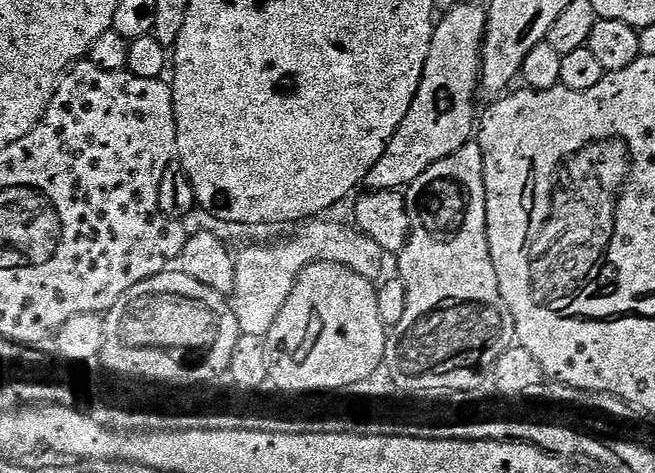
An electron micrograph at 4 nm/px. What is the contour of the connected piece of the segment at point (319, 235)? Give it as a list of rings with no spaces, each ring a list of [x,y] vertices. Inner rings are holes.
[[[313,218],[301,223],[293,231],[297,231],[293,236],[288,236],[277,244],[253,243],[251,246],[241,247],[240,252],[235,253],[234,290],[230,303],[238,318],[240,331],[245,337],[267,337],[270,326],[274,326],[274,318],[278,318],[278,310],[286,306],[290,290],[294,290],[296,279],[302,274],[302,270],[306,270],[308,264],[334,262],[373,282],[379,281],[385,275],[383,272],[386,253],[382,246],[378,246],[378,242],[374,242],[374,238],[370,238],[355,226],[347,228],[336,220],[328,219],[332,218]]]

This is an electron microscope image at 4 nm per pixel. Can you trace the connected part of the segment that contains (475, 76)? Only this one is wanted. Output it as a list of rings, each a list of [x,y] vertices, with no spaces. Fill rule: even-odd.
[[[464,2],[447,9],[435,21],[430,58],[426,58],[418,94],[414,94],[414,102],[410,102],[410,110],[406,110],[402,126],[394,130],[394,138],[390,138],[382,158],[378,158],[374,170],[366,174],[363,187],[367,191],[407,189],[414,178],[426,174],[434,162],[450,158],[454,150],[462,150],[462,146],[473,139],[478,124],[476,88],[478,92],[481,87],[480,52],[484,48],[487,21],[488,13],[483,7]]]

